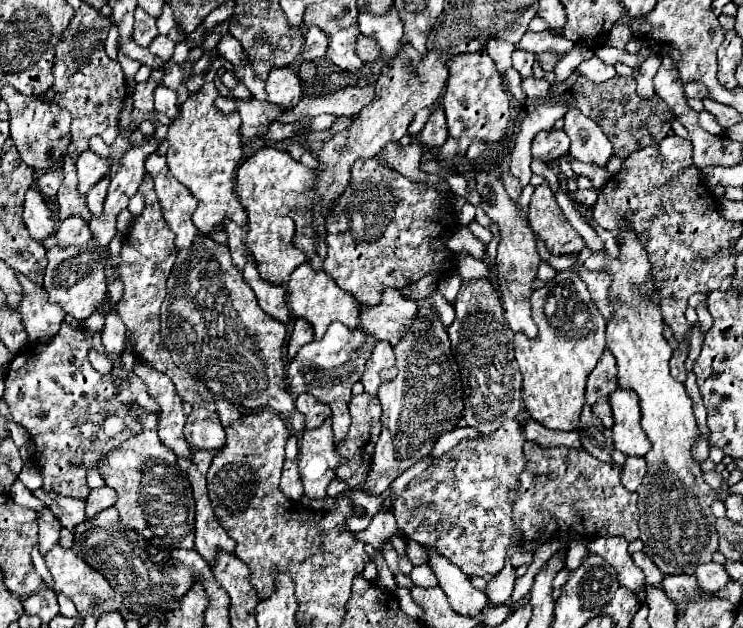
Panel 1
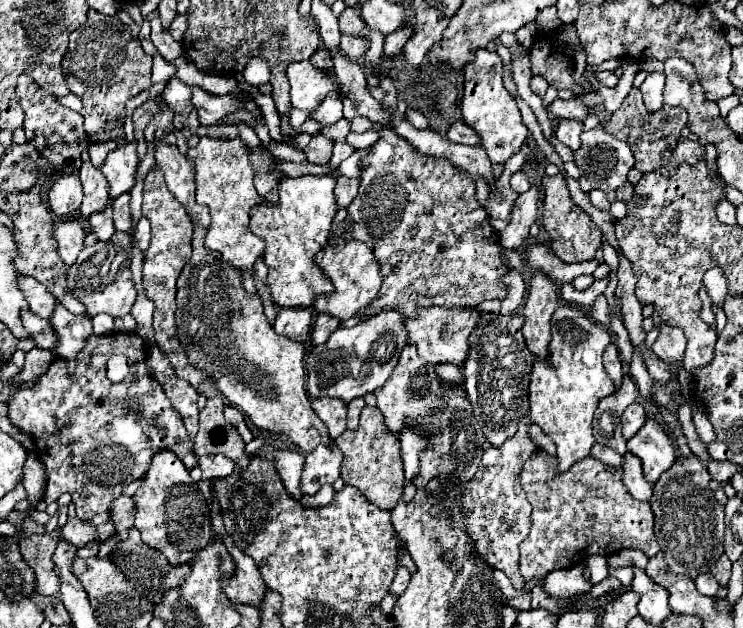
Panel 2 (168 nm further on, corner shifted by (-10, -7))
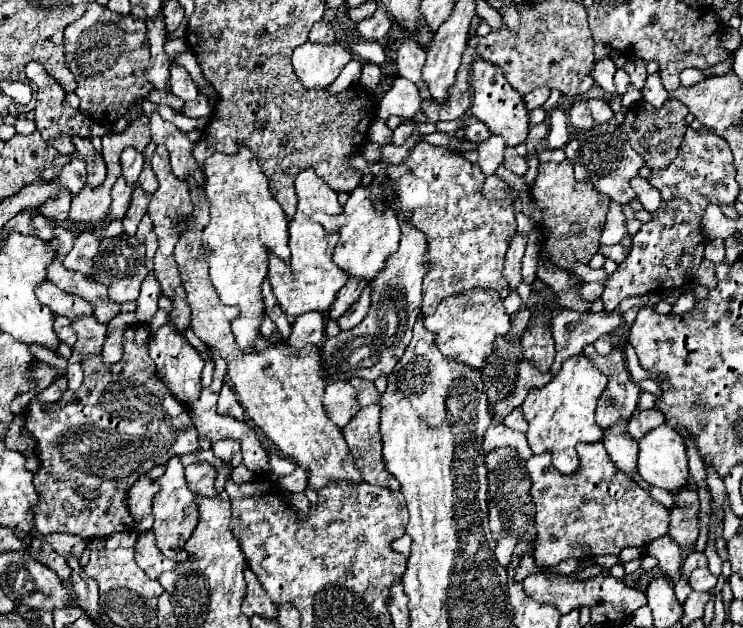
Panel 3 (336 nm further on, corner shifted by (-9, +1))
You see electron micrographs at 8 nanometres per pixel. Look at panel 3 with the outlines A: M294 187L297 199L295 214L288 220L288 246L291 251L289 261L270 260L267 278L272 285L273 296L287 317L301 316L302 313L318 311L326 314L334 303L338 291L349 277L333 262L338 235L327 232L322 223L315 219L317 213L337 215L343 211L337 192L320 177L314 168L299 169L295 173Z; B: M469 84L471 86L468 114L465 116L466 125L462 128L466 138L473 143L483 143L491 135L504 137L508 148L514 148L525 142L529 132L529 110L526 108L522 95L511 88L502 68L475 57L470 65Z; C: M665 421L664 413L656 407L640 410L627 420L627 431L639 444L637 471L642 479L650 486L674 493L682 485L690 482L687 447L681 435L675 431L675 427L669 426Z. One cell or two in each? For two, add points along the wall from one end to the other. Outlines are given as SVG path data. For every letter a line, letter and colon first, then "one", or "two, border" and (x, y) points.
A: one
B: two, border (468, 114), (479, 119), (491, 134)
C: two, border (664, 423), (662, 422), (647, 430), (640, 439), (636, 440)

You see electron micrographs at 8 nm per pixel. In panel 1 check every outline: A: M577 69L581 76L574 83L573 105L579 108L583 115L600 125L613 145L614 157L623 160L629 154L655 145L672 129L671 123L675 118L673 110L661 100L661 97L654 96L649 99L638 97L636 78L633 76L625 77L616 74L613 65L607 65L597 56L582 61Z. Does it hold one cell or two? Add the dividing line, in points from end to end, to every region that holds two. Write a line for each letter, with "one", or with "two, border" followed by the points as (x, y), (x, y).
A: two, border (615, 74), (600, 83), (595, 83), (583, 75), (581, 76)

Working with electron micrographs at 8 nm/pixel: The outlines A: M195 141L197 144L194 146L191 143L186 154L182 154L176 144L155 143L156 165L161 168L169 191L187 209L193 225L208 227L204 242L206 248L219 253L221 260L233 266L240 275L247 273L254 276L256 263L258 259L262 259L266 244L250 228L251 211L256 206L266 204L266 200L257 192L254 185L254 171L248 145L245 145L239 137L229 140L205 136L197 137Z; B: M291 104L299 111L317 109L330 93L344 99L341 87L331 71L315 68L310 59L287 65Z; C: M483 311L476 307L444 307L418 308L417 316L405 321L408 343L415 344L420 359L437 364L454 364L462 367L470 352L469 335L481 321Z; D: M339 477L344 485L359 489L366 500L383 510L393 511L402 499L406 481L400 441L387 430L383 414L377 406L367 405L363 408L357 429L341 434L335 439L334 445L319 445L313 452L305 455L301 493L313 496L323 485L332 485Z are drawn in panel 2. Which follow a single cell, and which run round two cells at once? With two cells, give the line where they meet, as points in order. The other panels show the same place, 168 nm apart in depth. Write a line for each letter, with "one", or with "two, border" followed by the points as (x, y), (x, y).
A: two, border (185, 155), (191, 160), (195, 170), (195, 199), (205, 204), (209, 212), (208, 227)
B: one
C: one
D: two, border (333, 445), (342, 455), (339, 467), (340, 476)

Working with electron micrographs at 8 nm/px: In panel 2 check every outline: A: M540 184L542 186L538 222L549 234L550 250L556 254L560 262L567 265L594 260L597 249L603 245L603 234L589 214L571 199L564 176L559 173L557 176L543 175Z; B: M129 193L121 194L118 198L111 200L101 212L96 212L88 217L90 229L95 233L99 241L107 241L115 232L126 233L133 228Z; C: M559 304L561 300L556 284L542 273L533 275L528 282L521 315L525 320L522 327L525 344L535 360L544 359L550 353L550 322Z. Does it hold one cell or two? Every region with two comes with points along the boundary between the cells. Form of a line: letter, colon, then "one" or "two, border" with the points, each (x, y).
A: one
B: two, border (111, 204), (113, 224), (116, 231)
C: one

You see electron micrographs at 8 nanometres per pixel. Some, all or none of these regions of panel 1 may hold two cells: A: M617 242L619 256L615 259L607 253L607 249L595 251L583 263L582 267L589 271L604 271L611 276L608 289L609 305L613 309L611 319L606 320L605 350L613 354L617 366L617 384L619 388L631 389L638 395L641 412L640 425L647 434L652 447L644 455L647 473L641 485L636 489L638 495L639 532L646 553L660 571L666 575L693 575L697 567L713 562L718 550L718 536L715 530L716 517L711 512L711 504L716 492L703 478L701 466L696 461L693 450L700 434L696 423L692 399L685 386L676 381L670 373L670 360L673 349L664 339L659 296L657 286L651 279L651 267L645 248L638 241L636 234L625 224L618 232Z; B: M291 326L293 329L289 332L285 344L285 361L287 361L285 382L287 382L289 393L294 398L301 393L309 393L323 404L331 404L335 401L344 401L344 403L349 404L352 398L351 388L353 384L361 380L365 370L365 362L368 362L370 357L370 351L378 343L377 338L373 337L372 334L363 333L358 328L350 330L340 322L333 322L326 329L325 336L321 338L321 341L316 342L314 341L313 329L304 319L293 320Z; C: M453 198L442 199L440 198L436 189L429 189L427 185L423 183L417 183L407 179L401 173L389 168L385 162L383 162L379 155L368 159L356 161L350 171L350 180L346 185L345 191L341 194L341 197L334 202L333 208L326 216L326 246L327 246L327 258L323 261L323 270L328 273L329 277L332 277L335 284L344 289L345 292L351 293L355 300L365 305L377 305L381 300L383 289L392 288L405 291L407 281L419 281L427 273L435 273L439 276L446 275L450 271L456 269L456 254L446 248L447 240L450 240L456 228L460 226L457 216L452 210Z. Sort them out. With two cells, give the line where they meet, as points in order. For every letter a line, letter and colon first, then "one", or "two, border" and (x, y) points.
A: one
B: two, border (313, 341), (307, 342), (287, 361)
C: one

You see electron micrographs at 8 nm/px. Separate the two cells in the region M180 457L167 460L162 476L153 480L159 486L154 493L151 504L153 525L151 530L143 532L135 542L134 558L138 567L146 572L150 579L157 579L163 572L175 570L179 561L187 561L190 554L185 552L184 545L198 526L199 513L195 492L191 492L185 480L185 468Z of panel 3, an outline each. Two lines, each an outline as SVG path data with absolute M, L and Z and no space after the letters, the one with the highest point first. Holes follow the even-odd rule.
M174 456L167 460L162 476L153 480L159 486L159 490L154 493L151 504L153 511L152 533L155 546L167 556L168 559L187 561L190 554L185 552L184 545L192 536L194 529L198 526L199 513L198 503L196 503L195 492L191 492L185 480L185 468L180 461L180 457Z
M152 529L141 533L133 547L138 567L144 570L150 579L157 579L163 572L175 570L178 562L168 559L158 550L154 543Z

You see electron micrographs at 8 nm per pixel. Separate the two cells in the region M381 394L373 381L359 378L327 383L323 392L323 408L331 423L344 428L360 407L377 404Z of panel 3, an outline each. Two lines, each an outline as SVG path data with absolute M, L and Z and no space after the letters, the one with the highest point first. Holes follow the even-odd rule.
M359 378L350 379L350 383L357 390L357 403L360 407L369 404L377 404L381 400L381 394L377 391L373 381L362 380Z
M349 381L327 383L322 403L328 419L340 429L344 428L360 410L357 390Z

